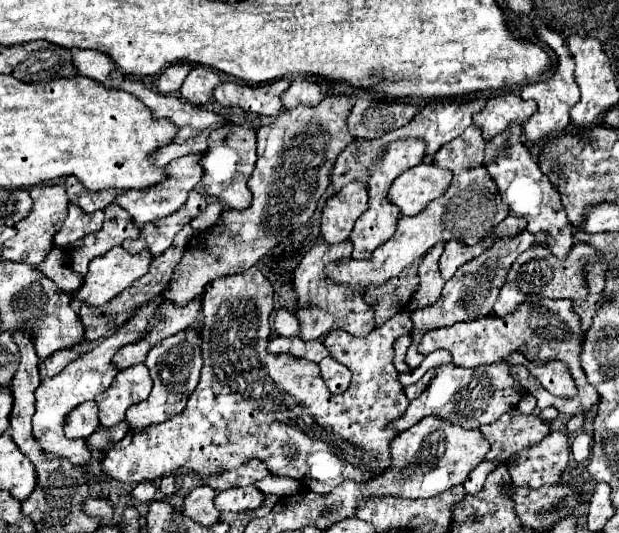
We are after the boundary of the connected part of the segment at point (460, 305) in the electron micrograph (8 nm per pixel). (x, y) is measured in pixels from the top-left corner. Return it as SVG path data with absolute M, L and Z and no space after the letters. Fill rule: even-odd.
M521 231L517 235L509 235L509 237L499 237L495 239L495 243L485 249L479 257L467 261L465 265L461 265L457 269L457 273L453 275L451 281L445 283L443 287L443 293L439 297L437 303L429 305L429 307L423 307L423 309L417 309L411 313L411 321L413 321L413 331L411 331L411 347L407 351L407 357L405 357L405 363L409 367L419 367L419 363L425 359L425 355L421 355L417 351L417 345L423 337L425 331L433 329L433 327L443 327L443 325L453 325L453 323L459 323L459 321L475 321L479 317L485 317L485 315L491 315L493 313L493 305L499 297L499 289L503 287L505 283L505 277L513 265L513 261L523 253L527 251L531 245L539 245L539 243L545 243L549 237L547 231L539 231L539 233L529 233L529 231Z

